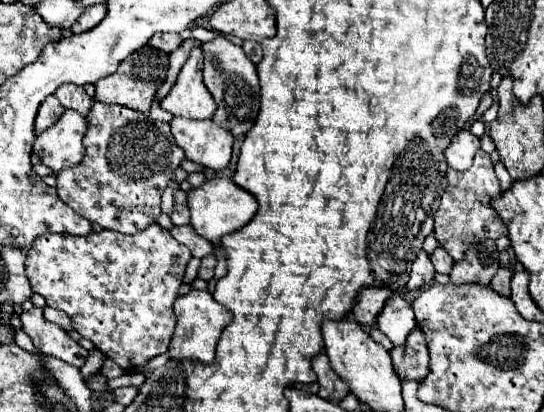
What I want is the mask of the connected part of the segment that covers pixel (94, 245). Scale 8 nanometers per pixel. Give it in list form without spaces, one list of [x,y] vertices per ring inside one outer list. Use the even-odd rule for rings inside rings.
[[[153,222],[147,226],[147,230],[141,230],[135,236],[119,234],[113,230],[91,232],[87,236],[45,234],[43,238],[35,240],[35,246],[27,254],[27,276],[33,292],[39,292],[47,300],[47,306],[63,310],[73,320],[73,328],[83,338],[91,340],[95,348],[115,360],[121,368],[133,372],[143,368],[149,358],[167,352],[177,322],[173,314],[173,302],[179,296],[185,266],[189,260],[189,248],[179,244],[167,228]],[[81,276],[87,276],[87,282],[79,282]]]

